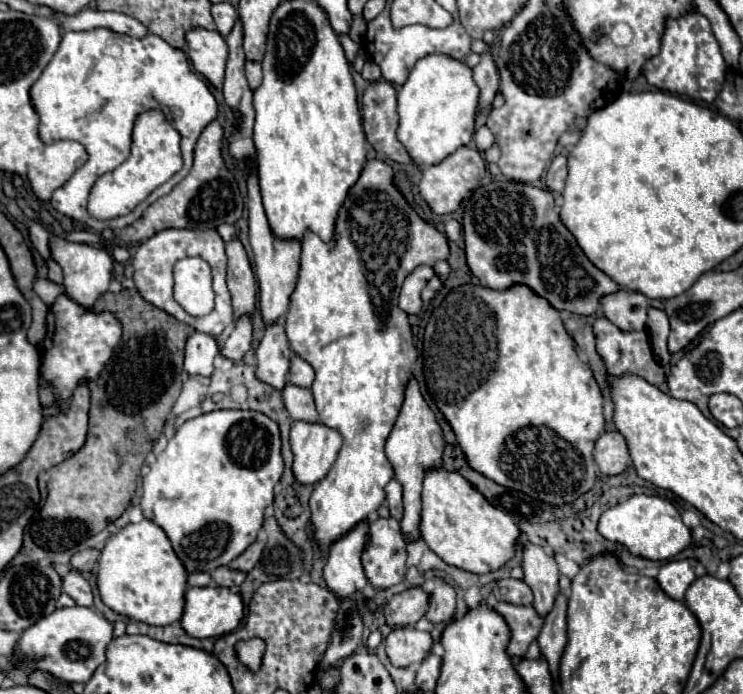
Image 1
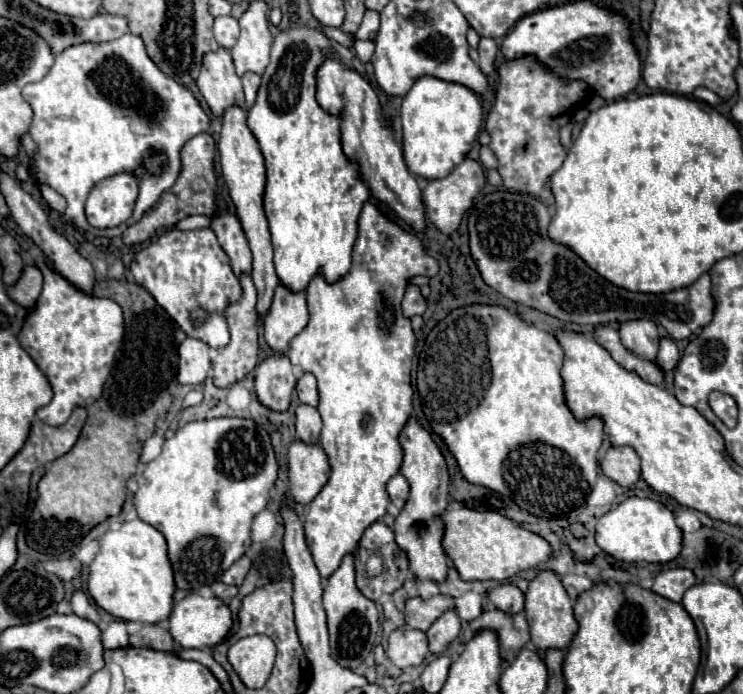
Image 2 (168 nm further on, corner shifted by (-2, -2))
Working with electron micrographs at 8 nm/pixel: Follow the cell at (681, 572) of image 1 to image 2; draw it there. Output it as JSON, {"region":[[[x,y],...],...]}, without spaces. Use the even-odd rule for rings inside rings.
{"region":[[[678,567],[678,569],[668,569],[668,571],[658,573],[656,579],[654,579],[652,591],[658,593],[660,597],[666,597],[670,601],[680,603],[684,591],[690,589],[694,583],[696,583],[694,573],[690,569]]]}

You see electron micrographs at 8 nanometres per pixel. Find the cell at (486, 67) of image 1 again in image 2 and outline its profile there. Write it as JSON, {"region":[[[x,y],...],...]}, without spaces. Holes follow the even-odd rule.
{"region":[[[482,37],[480,43],[478,43],[478,55],[480,55],[480,69],[482,73],[490,73],[494,69],[494,59],[496,59],[496,51],[498,51],[498,45],[494,43],[494,39],[490,37]]]}

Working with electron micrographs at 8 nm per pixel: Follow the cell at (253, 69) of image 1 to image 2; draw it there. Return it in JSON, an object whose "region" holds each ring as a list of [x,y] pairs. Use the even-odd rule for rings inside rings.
{"region":[[[246,73],[242,77],[242,85],[244,85],[244,93],[246,93],[246,105],[248,109],[254,105],[258,87],[260,87],[260,77],[256,77],[256,73]]]}

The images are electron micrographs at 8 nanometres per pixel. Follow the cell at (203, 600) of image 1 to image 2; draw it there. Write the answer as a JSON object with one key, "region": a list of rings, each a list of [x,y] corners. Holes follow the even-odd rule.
{"region":[[[190,593],[178,603],[174,603],[172,613],[168,617],[168,631],[178,647],[184,649],[204,649],[204,647],[214,647],[220,641],[224,641],[226,633],[232,627],[232,613],[226,603],[222,603],[216,597],[202,597],[198,593]]]}

